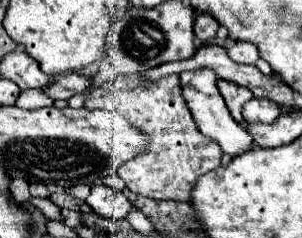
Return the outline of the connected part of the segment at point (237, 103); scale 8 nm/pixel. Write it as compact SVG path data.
M219 80L217 86L219 86L219 90L221 90L221 96L225 98L225 104L227 104L231 116L233 116L239 124L245 122L245 120L243 120L243 114L241 114L241 108L243 108L243 104L245 104L247 100L253 98L251 90L243 88L243 86L237 86L237 84L233 84L233 82L227 82L227 80Z

